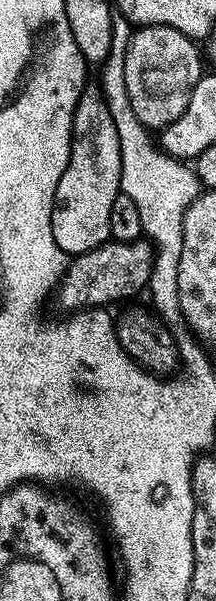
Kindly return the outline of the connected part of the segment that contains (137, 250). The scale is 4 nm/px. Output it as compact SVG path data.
M145 238L131 243L107 241L83 255L73 256L56 288L56 299L63 312L73 313L87 309L106 309L109 303L130 299L137 291L145 292L152 273L155 255L153 242Z

